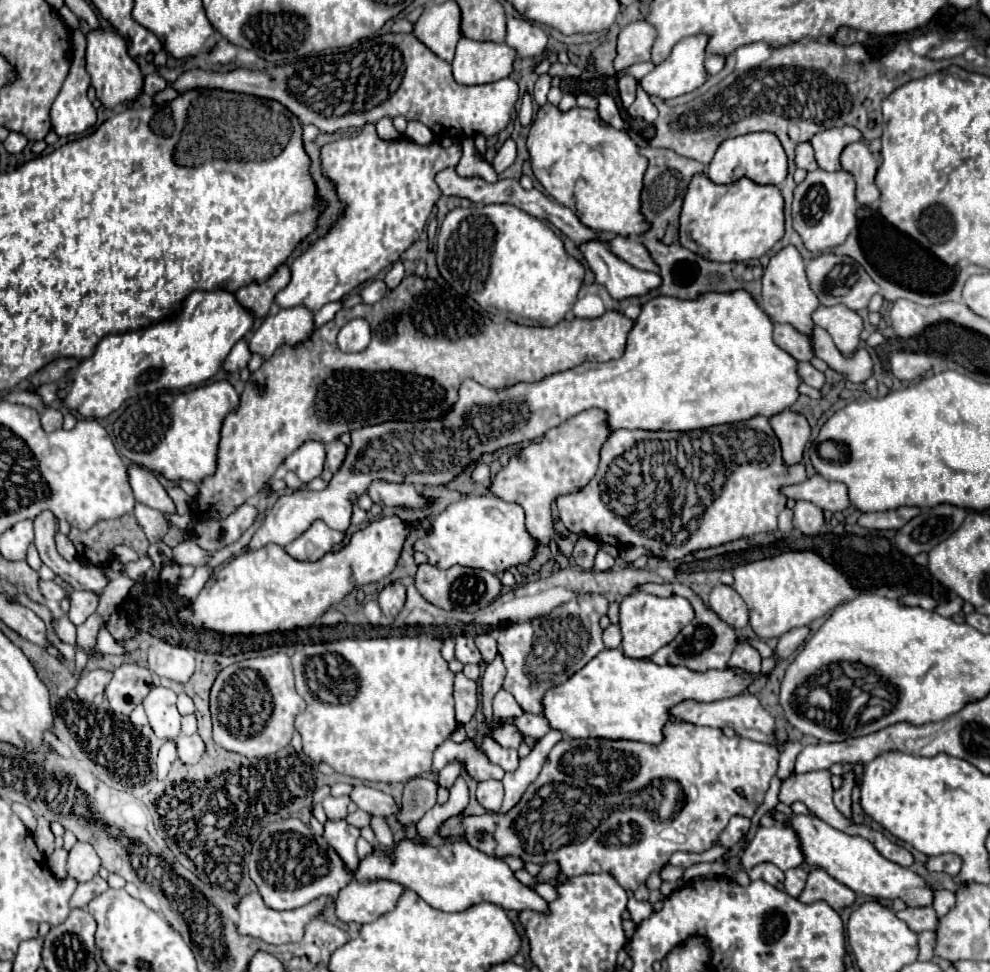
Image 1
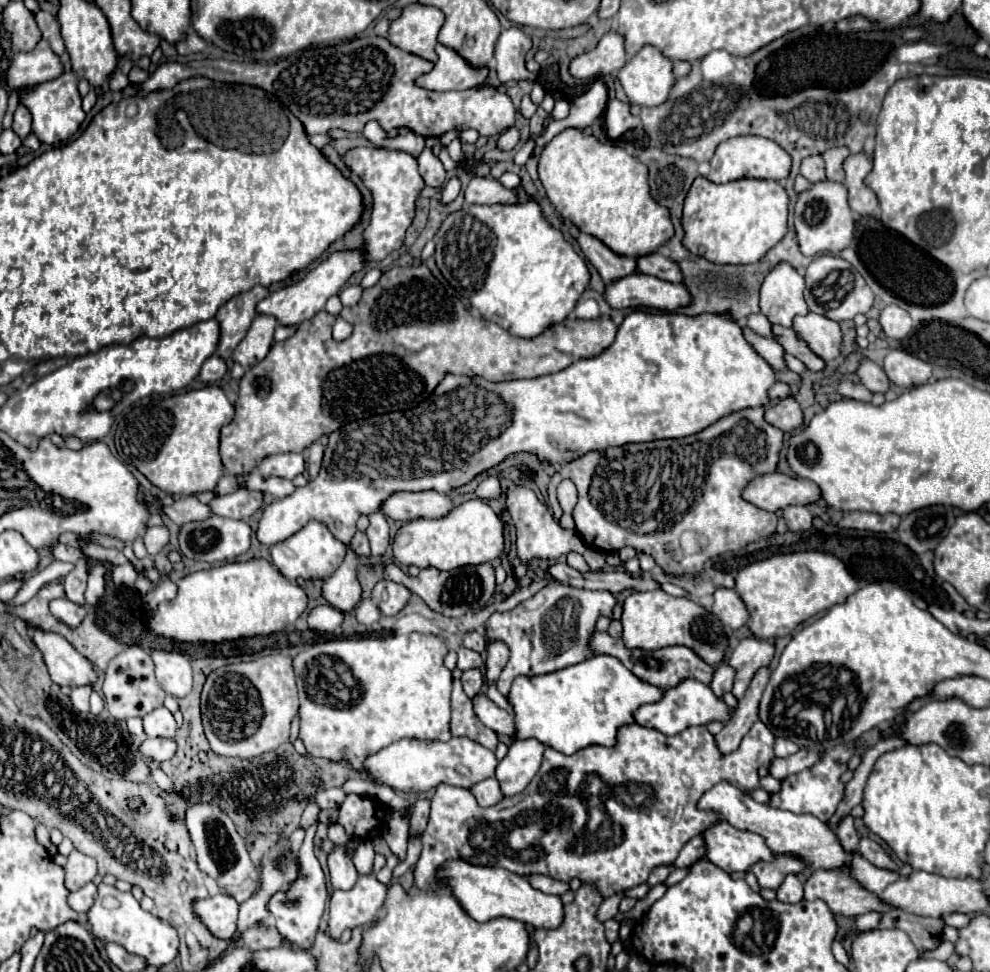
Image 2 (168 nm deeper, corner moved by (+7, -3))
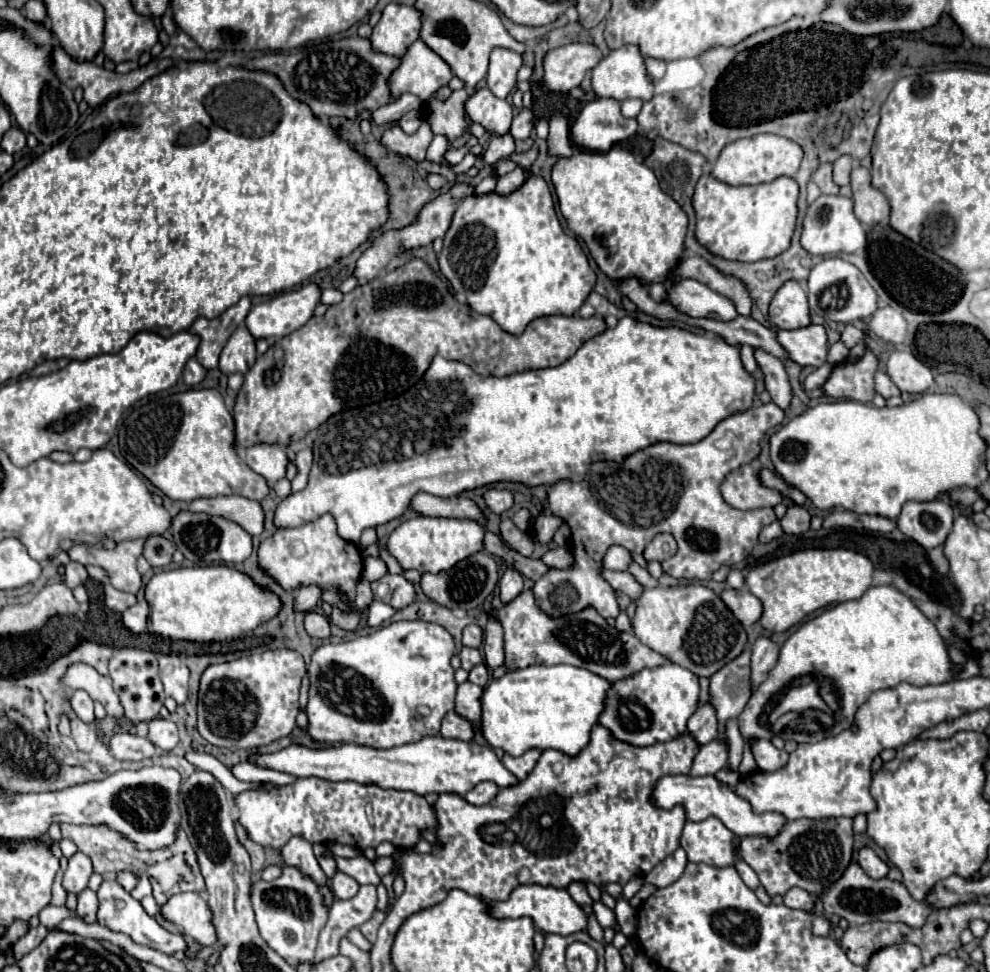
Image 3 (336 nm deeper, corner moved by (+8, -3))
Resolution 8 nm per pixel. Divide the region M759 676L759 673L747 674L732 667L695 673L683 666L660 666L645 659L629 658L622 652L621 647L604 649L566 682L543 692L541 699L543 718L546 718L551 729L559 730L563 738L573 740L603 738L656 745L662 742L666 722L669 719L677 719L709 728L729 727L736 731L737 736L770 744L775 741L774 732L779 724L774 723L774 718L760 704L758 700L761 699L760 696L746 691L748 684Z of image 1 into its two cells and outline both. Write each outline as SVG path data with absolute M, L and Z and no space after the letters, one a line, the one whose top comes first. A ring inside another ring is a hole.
M621 647L604 649L566 682L543 692L543 718L563 738L631 740L656 745L662 742L663 729L671 719L668 714L671 706L686 699L714 702L736 696L759 676L732 667L695 673L683 666L660 666L645 659L629 658Z
M748 691L730 698L714 700L714 702L698 702L697 700L686 699L678 702L675 706L671 706L668 714L670 714L671 719L697 726L719 729L729 727L736 731L737 736L770 744L775 741L774 732L779 724L778 722L774 723L774 718L768 714L768 710L760 704L758 699L761 699L760 696L750 694Z

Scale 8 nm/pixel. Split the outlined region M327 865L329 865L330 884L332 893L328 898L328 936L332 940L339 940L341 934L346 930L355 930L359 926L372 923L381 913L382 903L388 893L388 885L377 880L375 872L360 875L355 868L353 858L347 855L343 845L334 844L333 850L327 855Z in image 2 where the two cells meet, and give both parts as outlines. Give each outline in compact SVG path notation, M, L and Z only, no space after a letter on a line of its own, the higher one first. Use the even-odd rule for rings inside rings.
M334 844L333 850L327 855L327 865L332 889L351 889L360 877L353 858L347 855L343 845Z
M375 872L358 877L355 886L348 890L332 889L328 898L328 936L339 940L346 930L372 923L381 913L388 885L377 880Z

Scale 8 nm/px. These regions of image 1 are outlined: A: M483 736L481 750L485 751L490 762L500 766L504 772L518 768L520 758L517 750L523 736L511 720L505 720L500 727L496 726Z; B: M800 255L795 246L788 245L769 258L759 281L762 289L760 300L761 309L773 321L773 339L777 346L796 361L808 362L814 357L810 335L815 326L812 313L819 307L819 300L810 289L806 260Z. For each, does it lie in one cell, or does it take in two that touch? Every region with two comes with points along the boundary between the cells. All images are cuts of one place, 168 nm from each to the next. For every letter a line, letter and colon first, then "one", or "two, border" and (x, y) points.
A: two, border (489, 732), (490, 736), (499, 745), (516, 751)
B: two, border (773, 322), (790, 323), (801, 333), (809, 337)

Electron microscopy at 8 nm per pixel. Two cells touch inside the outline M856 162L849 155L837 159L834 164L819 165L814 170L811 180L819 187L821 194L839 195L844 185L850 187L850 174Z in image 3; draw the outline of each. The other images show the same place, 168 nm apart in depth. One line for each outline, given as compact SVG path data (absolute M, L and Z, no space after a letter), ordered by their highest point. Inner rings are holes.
M844 155L837 159L833 164L833 179L836 185L839 185L840 190L850 187L851 178L850 174L856 162L849 155Z
M826 163L819 165L814 170L811 180L819 187L821 194L839 195L841 192L839 185L833 179L833 164Z

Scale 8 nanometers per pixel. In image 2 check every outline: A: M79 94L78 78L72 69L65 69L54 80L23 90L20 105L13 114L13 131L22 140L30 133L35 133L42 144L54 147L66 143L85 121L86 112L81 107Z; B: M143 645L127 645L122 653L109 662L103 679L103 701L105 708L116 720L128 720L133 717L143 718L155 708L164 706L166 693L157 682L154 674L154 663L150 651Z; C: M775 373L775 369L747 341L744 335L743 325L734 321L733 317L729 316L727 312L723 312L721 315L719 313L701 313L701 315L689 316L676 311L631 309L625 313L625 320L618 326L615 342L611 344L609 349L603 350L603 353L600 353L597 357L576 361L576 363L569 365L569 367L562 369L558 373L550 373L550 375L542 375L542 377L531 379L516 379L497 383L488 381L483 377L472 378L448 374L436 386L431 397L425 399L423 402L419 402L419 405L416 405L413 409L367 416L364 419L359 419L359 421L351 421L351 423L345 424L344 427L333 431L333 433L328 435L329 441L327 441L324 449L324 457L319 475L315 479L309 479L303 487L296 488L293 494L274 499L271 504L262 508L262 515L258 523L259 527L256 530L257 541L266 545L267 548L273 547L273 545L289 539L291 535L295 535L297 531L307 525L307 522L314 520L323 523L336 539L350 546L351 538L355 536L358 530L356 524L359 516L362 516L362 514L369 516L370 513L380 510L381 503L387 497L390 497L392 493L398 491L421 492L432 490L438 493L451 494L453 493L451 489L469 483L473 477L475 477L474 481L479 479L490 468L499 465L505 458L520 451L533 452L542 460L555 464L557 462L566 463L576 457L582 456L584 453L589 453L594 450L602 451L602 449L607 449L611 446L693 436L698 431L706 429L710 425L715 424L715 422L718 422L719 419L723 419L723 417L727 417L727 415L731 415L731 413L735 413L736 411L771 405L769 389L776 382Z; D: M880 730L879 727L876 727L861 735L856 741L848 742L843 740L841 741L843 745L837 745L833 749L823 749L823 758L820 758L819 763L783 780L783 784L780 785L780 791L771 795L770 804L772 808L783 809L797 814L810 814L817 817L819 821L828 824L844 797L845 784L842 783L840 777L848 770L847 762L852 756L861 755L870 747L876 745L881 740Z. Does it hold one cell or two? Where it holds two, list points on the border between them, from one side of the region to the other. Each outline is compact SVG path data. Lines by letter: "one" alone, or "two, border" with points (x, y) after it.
A: two, border (20, 104), (31, 115), (32, 132)
B: one
C: one
D: one

